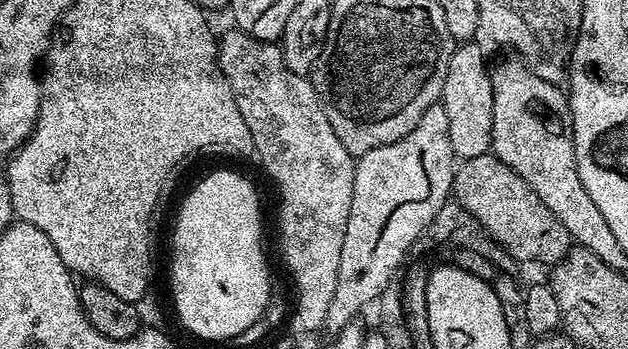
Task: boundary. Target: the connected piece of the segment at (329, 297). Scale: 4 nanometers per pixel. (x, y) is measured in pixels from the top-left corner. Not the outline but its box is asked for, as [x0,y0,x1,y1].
[218,29,356,331]

